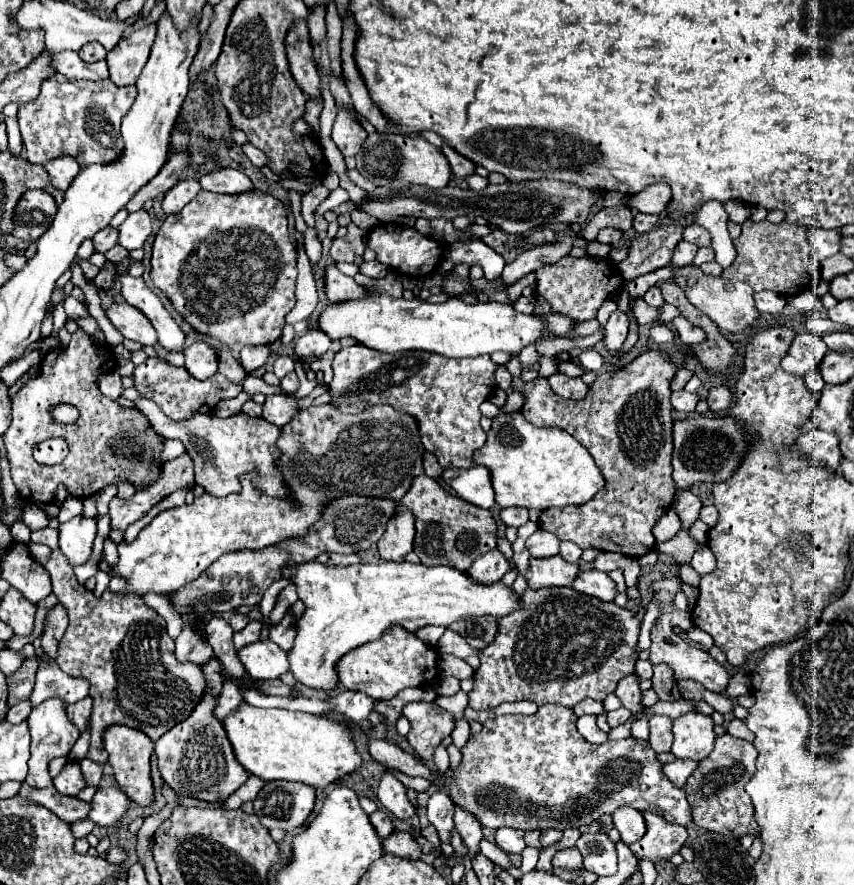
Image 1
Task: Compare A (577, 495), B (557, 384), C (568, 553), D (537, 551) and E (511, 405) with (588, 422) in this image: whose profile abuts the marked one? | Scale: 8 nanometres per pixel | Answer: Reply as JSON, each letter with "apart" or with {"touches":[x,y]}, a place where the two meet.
{"A":{"touches":[583,447]},"B":{"touches":[564,397]},"C":{"touches":[573,543]},"D":{"touches":[550,532]},"E":{"touches":[523,398]}}

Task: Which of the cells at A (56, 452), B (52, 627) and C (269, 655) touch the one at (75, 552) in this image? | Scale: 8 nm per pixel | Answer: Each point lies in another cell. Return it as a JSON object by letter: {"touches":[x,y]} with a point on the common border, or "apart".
{"A":"apart","B":"apart","C":"apart"}

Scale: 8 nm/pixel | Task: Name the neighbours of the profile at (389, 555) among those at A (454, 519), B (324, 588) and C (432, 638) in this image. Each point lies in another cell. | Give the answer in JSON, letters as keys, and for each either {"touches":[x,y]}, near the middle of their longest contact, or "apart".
{"A":{"touches":[414,523]},"B":{"touches":[392,561]},"C":"apart"}

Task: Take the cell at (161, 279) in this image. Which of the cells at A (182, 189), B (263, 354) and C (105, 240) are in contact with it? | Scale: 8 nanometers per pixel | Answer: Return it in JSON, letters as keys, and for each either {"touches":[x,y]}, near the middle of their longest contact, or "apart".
{"A":{"touches":[185,204]},"B":{"touches":[250,345]},"C":"apart"}

